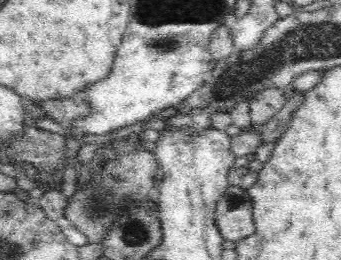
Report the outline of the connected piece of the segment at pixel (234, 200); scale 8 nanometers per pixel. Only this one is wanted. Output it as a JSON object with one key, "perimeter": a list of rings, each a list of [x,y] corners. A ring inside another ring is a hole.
{"perimeter":[[[240,185],[228,186],[215,209],[216,227],[226,241],[238,241],[254,234],[253,202]]]}

